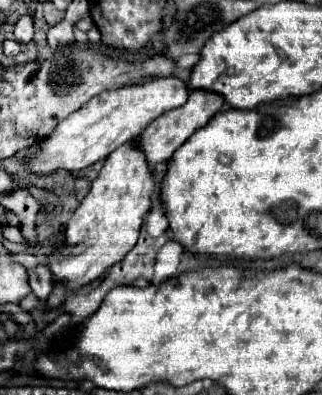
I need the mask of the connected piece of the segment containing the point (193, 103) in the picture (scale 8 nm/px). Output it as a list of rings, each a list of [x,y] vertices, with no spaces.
[[[191,91],[191,93],[189,93],[189,99],[187,99],[187,103],[185,103],[183,107],[171,109],[171,111],[163,113],[163,115],[161,115],[159,119],[155,119],[141,135],[137,135],[135,141],[137,141],[137,147],[145,153],[147,165],[153,167],[153,165],[157,165],[157,163],[169,161],[171,155],[175,153],[175,149],[177,149],[179,145],[183,145],[185,139],[187,139],[191,133],[195,133],[197,129],[205,127],[207,121],[209,121],[215,113],[219,113],[223,107],[225,107],[223,97],[217,97],[217,95],[209,93],[209,91]]]

